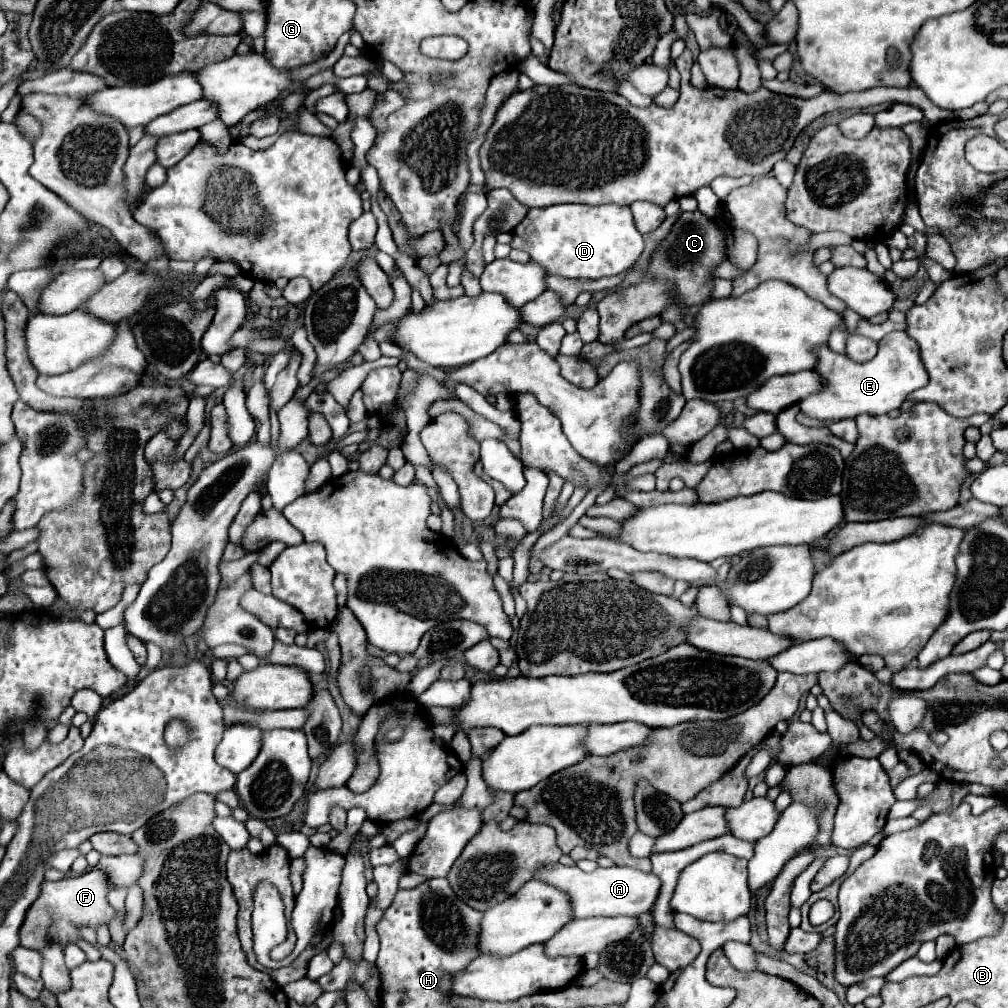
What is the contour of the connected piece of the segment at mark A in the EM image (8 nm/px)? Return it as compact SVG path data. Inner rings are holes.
M549 864L541 866L535 878L545 880L565 892L569 892L573 900L575 918L589 918L589 916L639 916L649 912L659 896L661 880L653 872L641 872L629 866L611 866L611 868L597 868L593 872L583 872L577 866L563 866L563 864Z

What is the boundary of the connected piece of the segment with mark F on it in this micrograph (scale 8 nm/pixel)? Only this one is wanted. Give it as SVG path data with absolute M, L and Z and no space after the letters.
M89 870L81 876L69 876L59 882L43 880L39 898L31 904L29 912L25 914L25 920L19 932L21 946L31 950L41 950L49 942L59 942L67 946L79 938L81 926L97 928L101 922L109 924L115 912L107 904L107 892L109 892L107 878L99 870Z

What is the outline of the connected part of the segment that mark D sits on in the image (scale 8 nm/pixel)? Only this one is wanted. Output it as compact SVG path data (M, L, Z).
M555 204L531 208L523 222L513 230L511 248L525 250L533 260L543 264L549 274L565 278L603 278L617 276L631 268L645 244L627 206Z

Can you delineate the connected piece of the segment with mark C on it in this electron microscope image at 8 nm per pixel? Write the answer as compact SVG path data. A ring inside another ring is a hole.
M681 212L679 220L675 222L671 234L665 238L661 248L653 254L649 264L649 280L629 286L623 290L617 290L603 298L597 304L597 312L601 316L599 324L599 342L613 344L623 340L623 334L629 326L637 324L639 320L659 316L665 310L665 304L669 302L669 294L677 296L679 302L685 306L703 304L711 298L711 272L713 268L723 260L725 256L725 244L721 242L719 230L711 218L695 212ZM645 316L645 318L639 318Z

